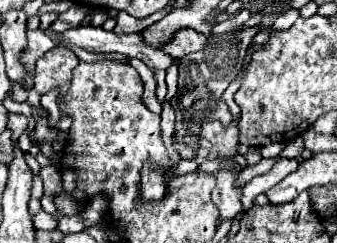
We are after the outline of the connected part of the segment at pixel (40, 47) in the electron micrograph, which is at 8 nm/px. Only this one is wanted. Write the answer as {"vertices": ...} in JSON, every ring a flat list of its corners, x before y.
{"vertices":[[40,29,28,31,28,45,26,45,24,53,20,55,20,63,26,69,26,77,24,77,24,85,22,85,26,91,30,91,34,87,34,67,36,67,36,61,46,51,50,51,54,45,56,45,56,41,52,41,44,31,40,31]]}

